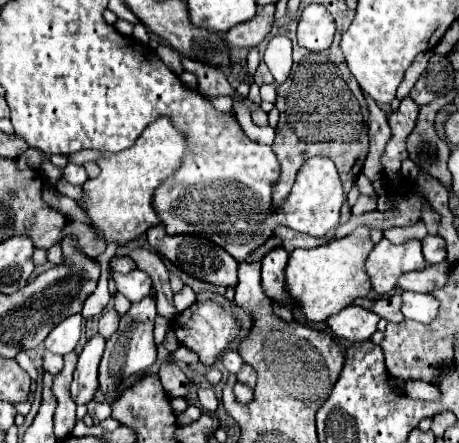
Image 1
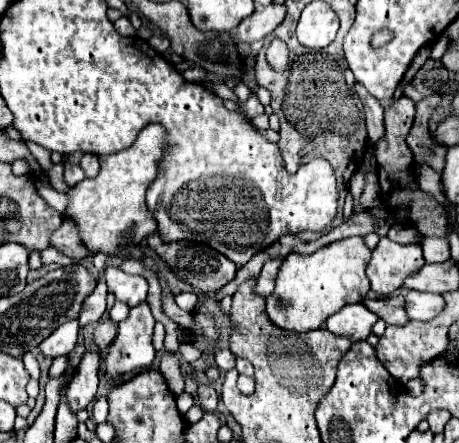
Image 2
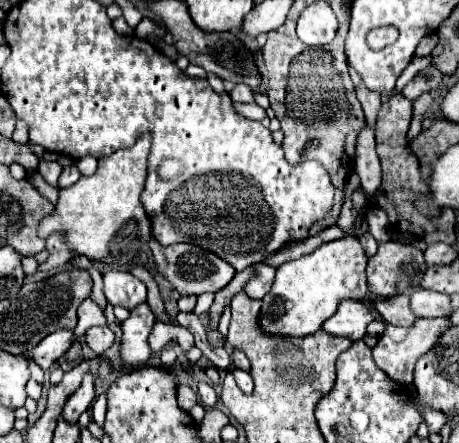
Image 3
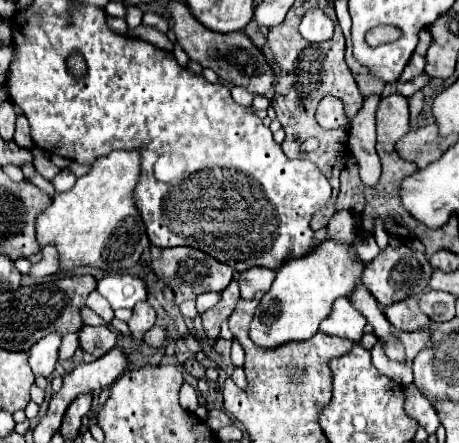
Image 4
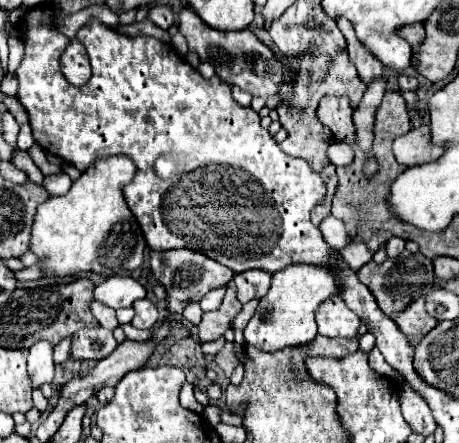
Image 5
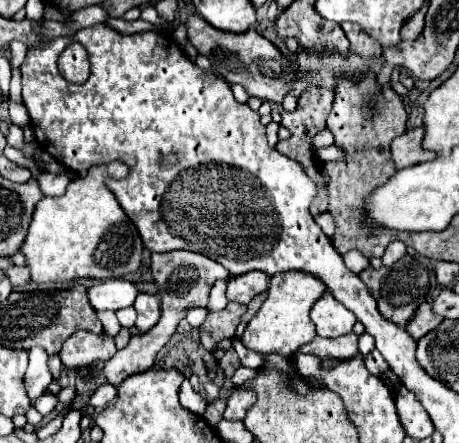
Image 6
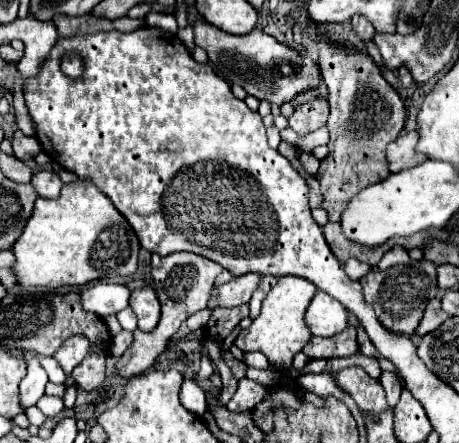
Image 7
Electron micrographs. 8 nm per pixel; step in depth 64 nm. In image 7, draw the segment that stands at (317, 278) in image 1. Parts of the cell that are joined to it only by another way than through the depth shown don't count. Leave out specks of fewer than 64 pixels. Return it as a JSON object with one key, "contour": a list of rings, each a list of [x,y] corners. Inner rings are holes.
{"contour":[[[282,276],[280,282],[262,300],[262,310],[260,310],[258,318],[252,322],[252,326],[242,330],[236,336],[234,346],[238,346],[242,352],[260,350],[272,366],[284,368],[284,370],[290,368],[292,358],[312,338],[310,330],[304,324],[304,312],[306,312],[306,306],[310,304],[314,294],[316,294],[316,286],[312,282],[308,282],[304,278],[298,278],[298,276]]]}

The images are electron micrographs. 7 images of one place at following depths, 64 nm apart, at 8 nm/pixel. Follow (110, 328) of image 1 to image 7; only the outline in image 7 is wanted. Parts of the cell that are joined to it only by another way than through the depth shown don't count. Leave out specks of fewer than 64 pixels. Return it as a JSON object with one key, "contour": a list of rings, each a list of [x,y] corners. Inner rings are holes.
{"contour":[[[72,336],[54,352],[52,358],[62,366],[66,374],[70,374],[92,350],[94,348],[90,348],[90,342],[84,336]]]}

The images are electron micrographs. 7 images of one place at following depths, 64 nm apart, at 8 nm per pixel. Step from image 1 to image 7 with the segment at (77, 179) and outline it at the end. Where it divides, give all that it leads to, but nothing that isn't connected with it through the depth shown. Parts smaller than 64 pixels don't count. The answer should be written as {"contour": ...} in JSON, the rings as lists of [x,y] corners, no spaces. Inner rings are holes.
{"contour":[[[42,170],[42,172],[36,172],[30,180],[30,184],[34,186],[36,194],[40,198],[56,198],[60,196],[60,188],[62,188],[62,180],[58,178],[56,172],[52,170]]]}

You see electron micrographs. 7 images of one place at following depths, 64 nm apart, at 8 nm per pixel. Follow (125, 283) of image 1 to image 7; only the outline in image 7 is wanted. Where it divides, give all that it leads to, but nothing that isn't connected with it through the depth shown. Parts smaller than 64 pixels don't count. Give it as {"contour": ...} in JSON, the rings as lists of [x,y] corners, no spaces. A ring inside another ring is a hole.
{"contour":[[[96,282],[80,292],[82,308],[100,318],[124,310],[128,306],[128,298],[130,298],[130,290],[126,286],[108,284],[108,282]]]}

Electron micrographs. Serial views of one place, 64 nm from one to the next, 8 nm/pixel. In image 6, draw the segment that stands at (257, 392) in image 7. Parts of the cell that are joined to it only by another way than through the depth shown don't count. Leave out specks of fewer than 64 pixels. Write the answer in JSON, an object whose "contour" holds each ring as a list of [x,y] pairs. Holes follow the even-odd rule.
{"contour":[[[240,388],[240,392],[234,392],[228,400],[224,418],[226,420],[244,420],[248,408],[256,402],[256,392],[248,392],[248,388]]]}

